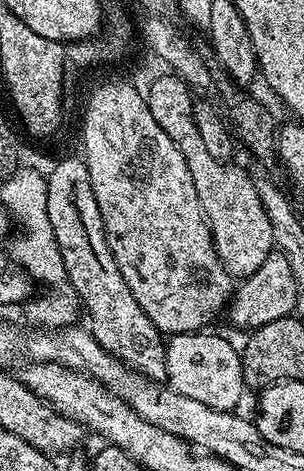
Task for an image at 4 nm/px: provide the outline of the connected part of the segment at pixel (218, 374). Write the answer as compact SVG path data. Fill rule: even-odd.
M213 330L199 332L178 332L168 337L165 346L165 380L170 388L174 388L179 394L187 394L187 398L196 398L203 402L203 406L211 406L211 410L223 410L232 412L238 406L241 395L247 392L245 379L243 378L243 366L241 365L240 351L229 340L216 336Z

